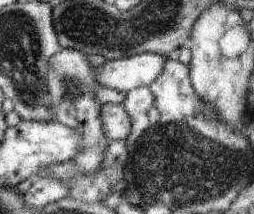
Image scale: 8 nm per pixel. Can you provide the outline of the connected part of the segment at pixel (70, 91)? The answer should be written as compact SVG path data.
M61 49L48 62L48 95L54 104L57 122L63 123L82 136L82 150L71 161L75 161L84 173L99 170L109 140L106 138L100 110L103 106L95 98L95 89L101 85L97 82L95 68L89 66L87 55L75 49Z

